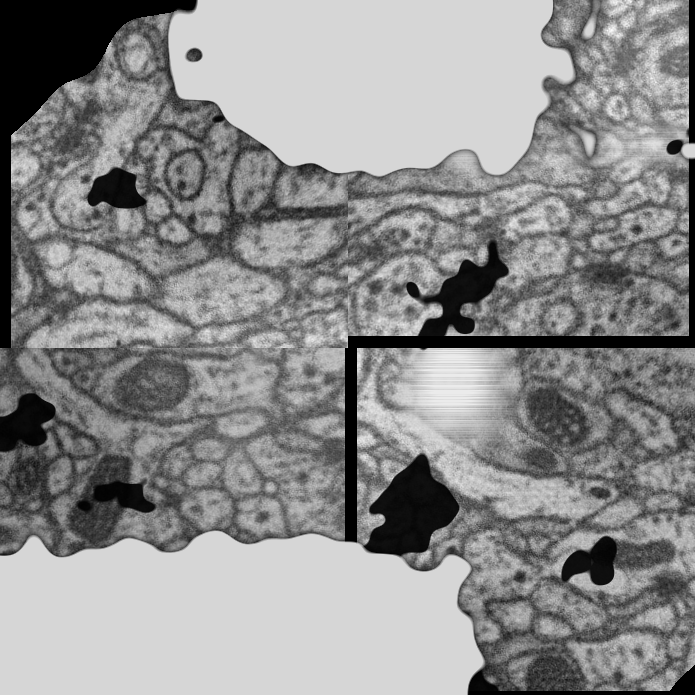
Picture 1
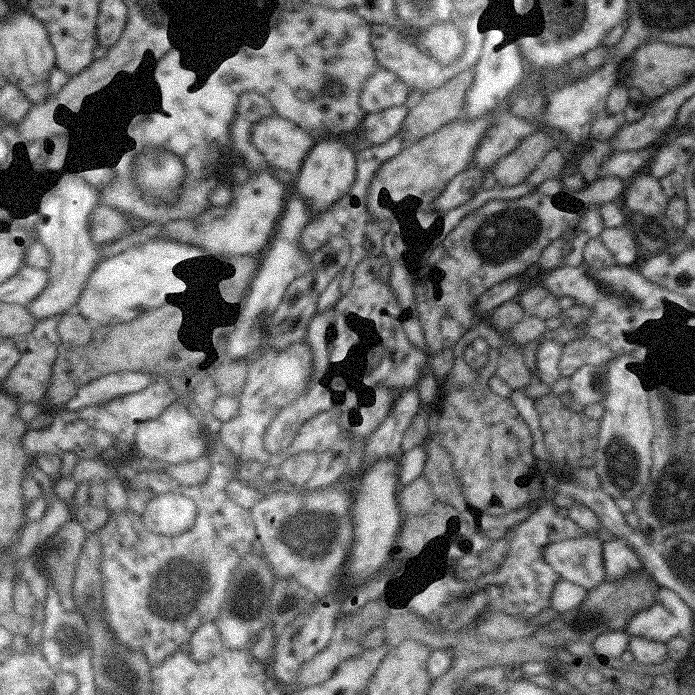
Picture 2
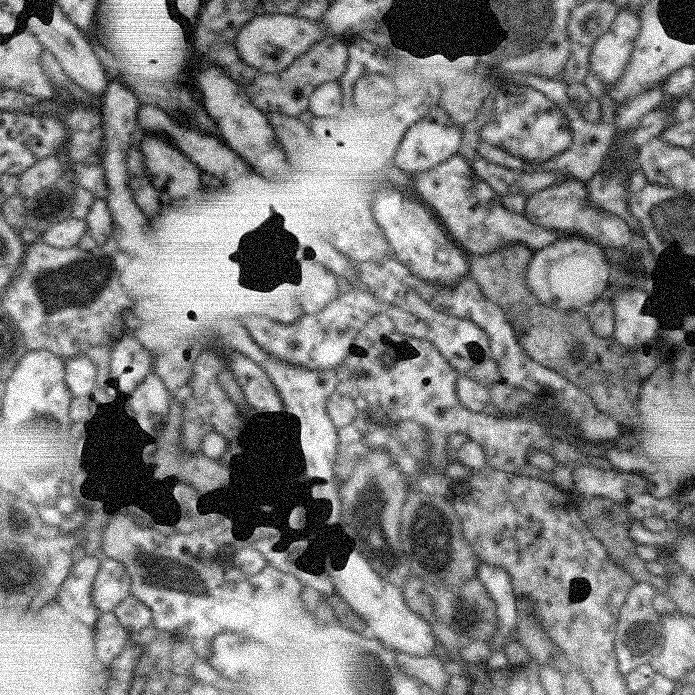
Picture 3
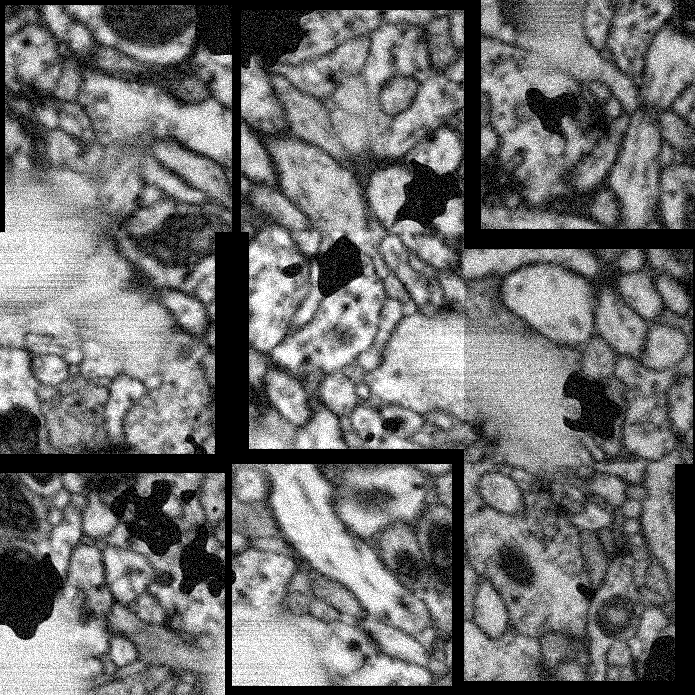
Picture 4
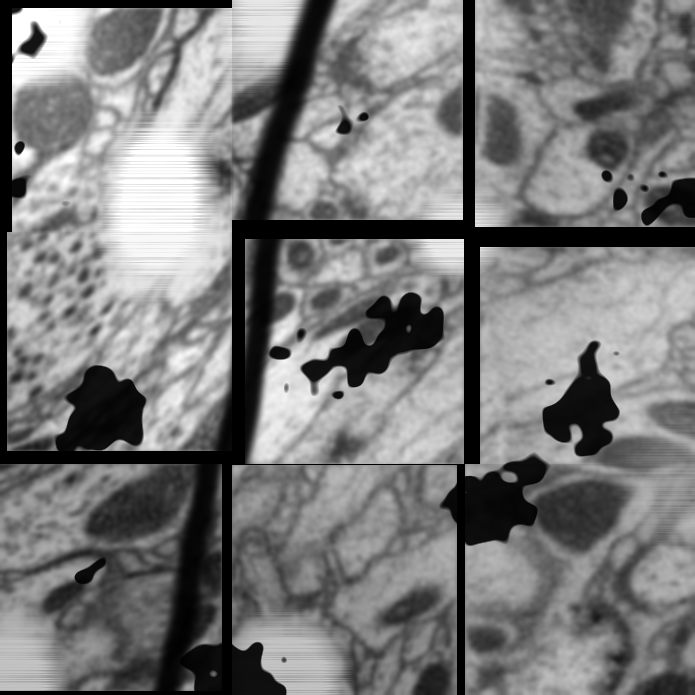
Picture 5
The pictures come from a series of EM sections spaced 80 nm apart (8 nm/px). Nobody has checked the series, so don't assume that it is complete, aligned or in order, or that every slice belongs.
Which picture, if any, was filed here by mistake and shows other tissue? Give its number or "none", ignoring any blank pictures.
5

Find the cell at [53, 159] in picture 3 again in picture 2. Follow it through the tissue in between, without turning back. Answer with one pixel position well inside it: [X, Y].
[647, 197]

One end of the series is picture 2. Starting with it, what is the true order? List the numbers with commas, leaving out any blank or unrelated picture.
2, 4, 1, 3

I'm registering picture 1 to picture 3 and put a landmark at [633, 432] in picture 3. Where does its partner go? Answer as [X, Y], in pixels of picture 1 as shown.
[601, 181]

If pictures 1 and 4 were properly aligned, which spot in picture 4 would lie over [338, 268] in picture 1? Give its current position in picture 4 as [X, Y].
[410, 259]

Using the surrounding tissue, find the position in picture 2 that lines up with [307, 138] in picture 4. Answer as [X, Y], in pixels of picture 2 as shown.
[426, 137]

